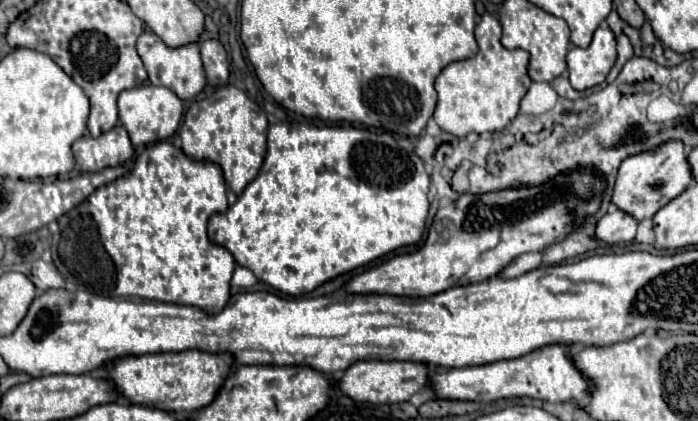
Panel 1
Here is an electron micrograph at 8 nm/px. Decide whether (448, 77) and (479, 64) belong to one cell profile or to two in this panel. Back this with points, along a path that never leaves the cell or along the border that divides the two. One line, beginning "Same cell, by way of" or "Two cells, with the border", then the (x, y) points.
Same cell, by way of (451, 78), (469, 68)

